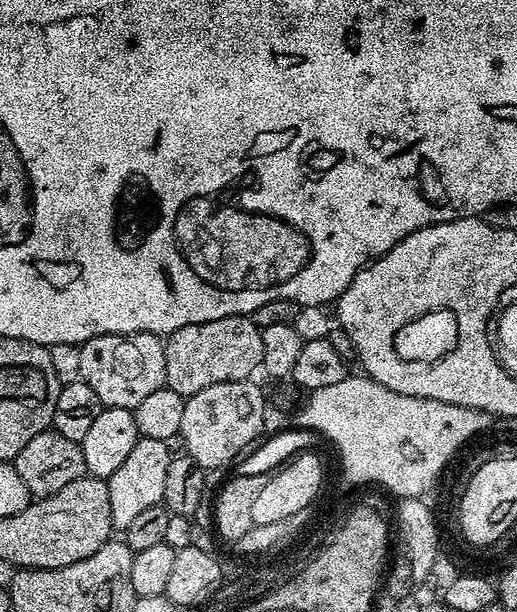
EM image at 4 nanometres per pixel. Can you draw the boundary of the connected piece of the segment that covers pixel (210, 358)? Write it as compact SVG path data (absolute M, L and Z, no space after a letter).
M249 316L208 320L173 330L164 342L166 386L188 399L196 392L204 392L204 388L212 388L212 384L247 381L262 364L261 335L260 327Z

